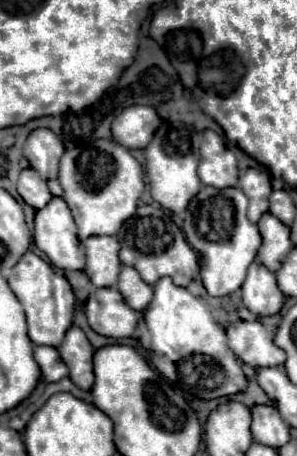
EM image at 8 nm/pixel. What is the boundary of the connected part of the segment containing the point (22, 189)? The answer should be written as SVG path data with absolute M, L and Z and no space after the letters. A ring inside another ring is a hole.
M23 169L17 181L17 193L23 197L23 201L27 205L31 205L33 209L43 209L49 199L53 197L47 189L47 181L39 177L39 173L35 169Z

